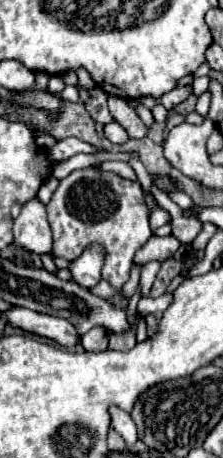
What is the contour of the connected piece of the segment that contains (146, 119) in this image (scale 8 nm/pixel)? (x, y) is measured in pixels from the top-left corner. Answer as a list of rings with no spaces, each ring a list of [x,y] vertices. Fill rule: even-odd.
[[[127,101],[127,103],[129,103],[129,107],[141,117],[141,121],[143,121],[147,127],[153,125],[153,115],[151,115],[151,111],[149,111],[141,101]]]

